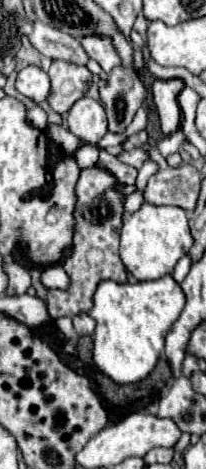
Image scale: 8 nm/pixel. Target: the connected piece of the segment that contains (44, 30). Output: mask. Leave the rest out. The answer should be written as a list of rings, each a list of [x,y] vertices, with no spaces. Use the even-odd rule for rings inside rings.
[[[39,20],[33,22],[33,32],[27,38],[47,58],[65,60],[65,62],[73,62],[79,66],[85,66],[89,60],[89,56],[85,54],[79,40],[75,40],[73,36],[69,36],[53,26],[41,24]]]

